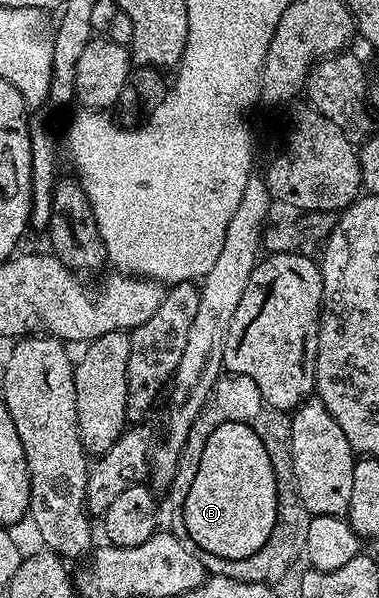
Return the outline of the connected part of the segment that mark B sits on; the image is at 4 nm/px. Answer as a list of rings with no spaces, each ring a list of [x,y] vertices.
[[[225,422],[209,434],[209,442],[205,442],[205,450],[201,453],[201,462],[194,478],[189,494],[182,500],[181,515],[185,522],[185,530],[189,530],[191,544],[198,550],[209,550],[209,554],[217,554],[217,558],[244,560],[265,542],[269,542],[269,534],[273,534],[273,526],[277,518],[277,486],[273,474],[273,462],[269,462],[269,450],[265,450],[265,442],[257,438],[257,434],[248,424],[241,422]]]

